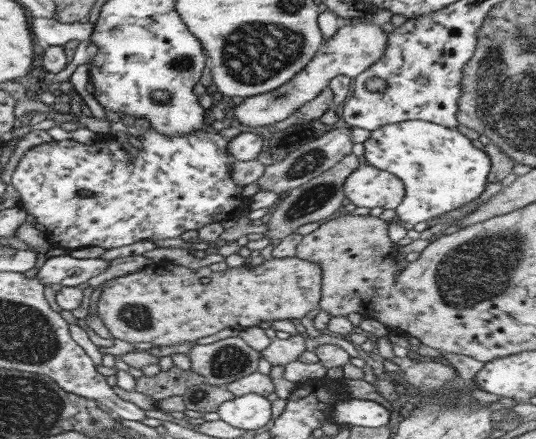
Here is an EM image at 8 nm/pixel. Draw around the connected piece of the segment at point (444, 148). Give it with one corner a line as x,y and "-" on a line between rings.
421,120
402,121
373,130
363,143
365,163
399,177
404,183
405,197
395,208
396,215
411,230
417,223
443,215
471,201
477,201
487,185
491,171
489,155
473,146
457,128

